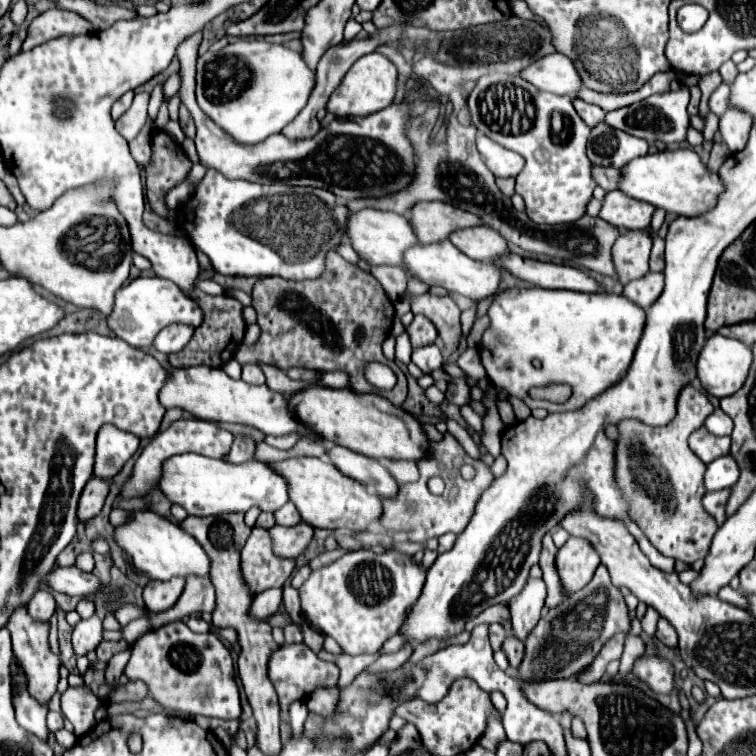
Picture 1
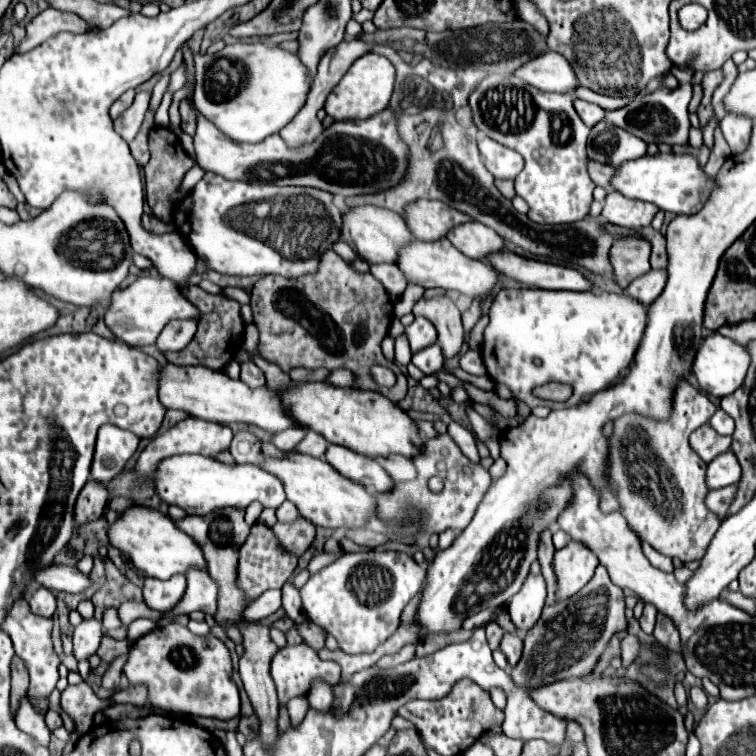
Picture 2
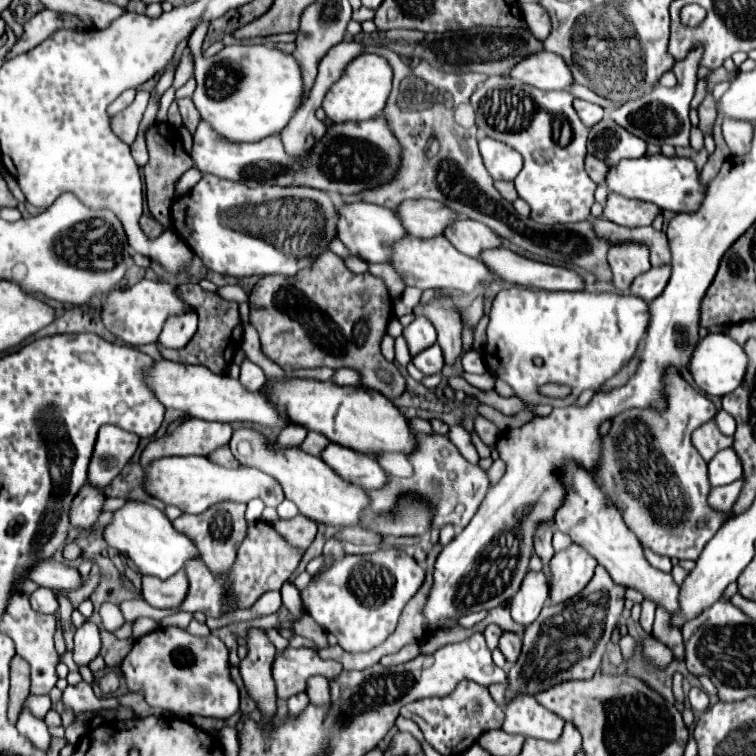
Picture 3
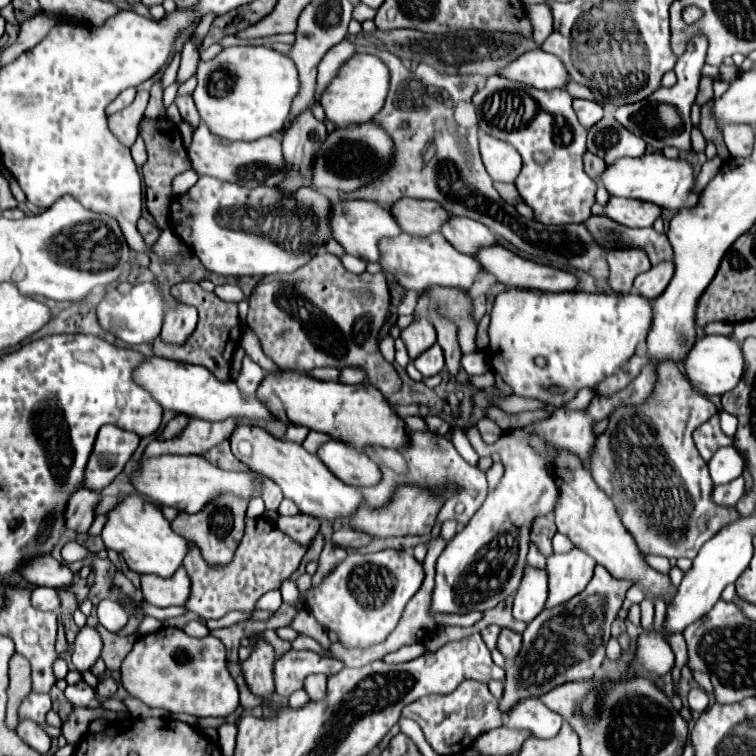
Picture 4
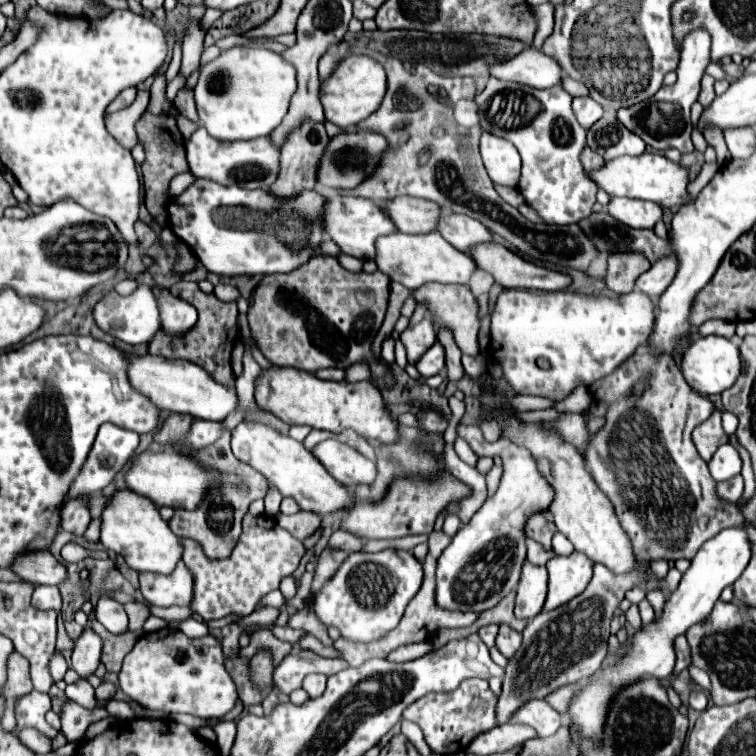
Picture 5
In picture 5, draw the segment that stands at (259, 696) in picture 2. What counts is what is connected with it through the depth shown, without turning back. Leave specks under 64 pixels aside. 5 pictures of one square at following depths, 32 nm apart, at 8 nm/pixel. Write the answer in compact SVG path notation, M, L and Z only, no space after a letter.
M260 652L252 658L250 662L250 672L252 672L252 680L258 688L266 688L272 684L272 658L268 652Z

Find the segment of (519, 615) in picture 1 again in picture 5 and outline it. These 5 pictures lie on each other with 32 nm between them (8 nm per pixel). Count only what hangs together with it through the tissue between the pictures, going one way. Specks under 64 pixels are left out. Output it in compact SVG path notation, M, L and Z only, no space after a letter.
M526 560L518 582L516 616L532 620L536 614L542 612L546 600L546 584L548 584L546 566L536 566Z

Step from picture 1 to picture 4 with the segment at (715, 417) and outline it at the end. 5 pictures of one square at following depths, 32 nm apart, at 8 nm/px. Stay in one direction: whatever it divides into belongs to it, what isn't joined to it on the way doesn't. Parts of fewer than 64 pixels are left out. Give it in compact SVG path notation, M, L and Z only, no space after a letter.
M720 411L719 418L720 426L722 426L724 434L726 434L726 436L734 436L734 432L736 432L738 426L737 418L726 411Z

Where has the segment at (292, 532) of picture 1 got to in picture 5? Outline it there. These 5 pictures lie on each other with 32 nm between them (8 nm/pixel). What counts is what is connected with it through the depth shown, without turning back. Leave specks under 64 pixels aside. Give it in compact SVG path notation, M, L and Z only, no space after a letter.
M300 510L298 514L292 514L292 516L278 514L276 520L282 528L292 532L292 536L296 536L298 540L312 536L320 526L320 516L316 512L304 512L304 510Z

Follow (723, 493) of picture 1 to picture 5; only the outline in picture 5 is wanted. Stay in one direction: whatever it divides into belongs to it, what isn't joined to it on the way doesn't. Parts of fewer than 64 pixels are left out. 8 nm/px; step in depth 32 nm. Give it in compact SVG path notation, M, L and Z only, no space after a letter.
M740 474L718 484L718 496L728 502L738 502L738 498L742 496L742 490L744 490L744 480Z

